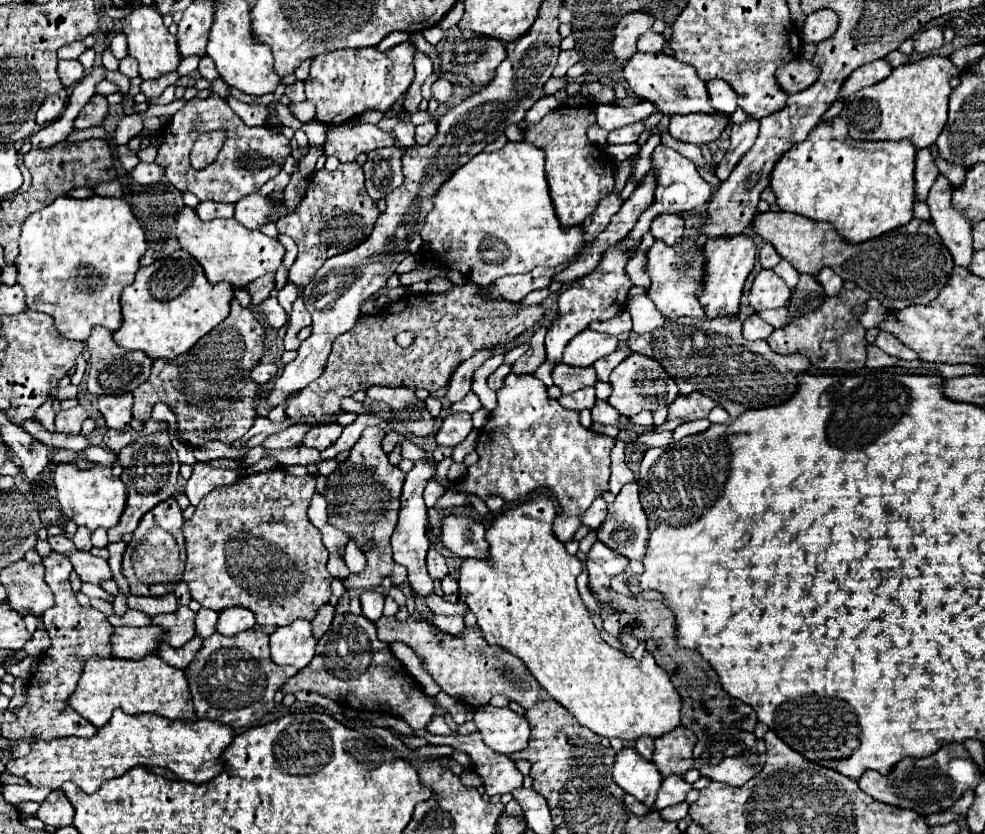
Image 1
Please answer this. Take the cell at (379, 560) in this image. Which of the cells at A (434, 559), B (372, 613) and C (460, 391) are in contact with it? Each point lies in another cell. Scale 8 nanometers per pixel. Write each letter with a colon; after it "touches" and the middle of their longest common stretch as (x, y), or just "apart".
A: apart
B: touches (371, 588)
C: apart

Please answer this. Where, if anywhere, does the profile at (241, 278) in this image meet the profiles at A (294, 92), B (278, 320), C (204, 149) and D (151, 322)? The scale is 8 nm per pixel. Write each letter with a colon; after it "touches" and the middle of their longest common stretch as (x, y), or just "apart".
A: apart
B: apart
C: apart
D: touches (203, 270)

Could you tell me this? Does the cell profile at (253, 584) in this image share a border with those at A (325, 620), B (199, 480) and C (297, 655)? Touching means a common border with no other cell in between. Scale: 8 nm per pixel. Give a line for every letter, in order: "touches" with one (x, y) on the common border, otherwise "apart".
A: touches (318, 610)
B: touches (219, 487)
C: touches (294, 621)

